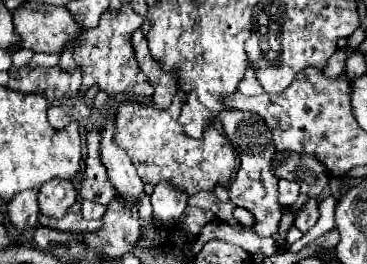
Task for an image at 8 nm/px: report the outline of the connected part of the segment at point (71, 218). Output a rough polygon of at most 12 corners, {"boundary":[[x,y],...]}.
{"boundary":[[80,202],[70,206],[62,220],[38,216],[42,226],[66,232],[90,232],[100,228],[100,220],[84,220]]}

